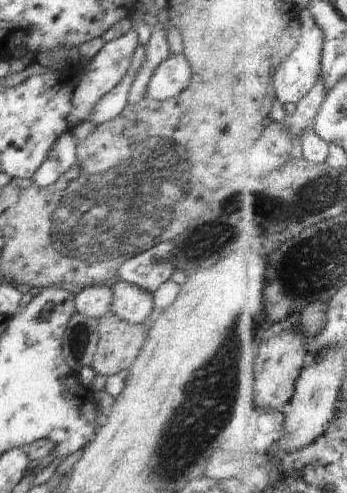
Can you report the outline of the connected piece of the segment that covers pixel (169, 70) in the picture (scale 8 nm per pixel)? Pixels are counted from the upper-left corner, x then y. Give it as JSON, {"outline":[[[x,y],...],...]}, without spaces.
{"outline":[[[169,53],[154,70],[148,95],[156,101],[177,96],[189,86],[191,75],[192,68],[183,54]]]}

